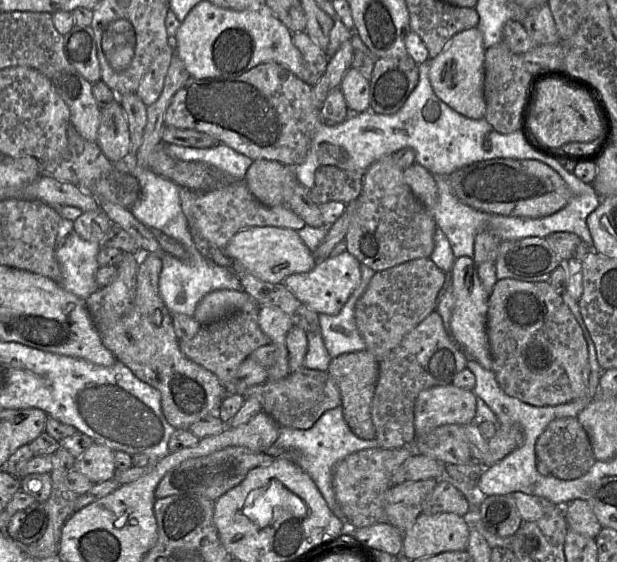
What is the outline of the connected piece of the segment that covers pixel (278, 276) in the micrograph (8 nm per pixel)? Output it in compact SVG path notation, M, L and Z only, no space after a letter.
M264 226L244 229L234 235L224 251L231 261L239 263L250 274L273 284L283 283L292 274L309 272L318 263L298 232L290 228Z

